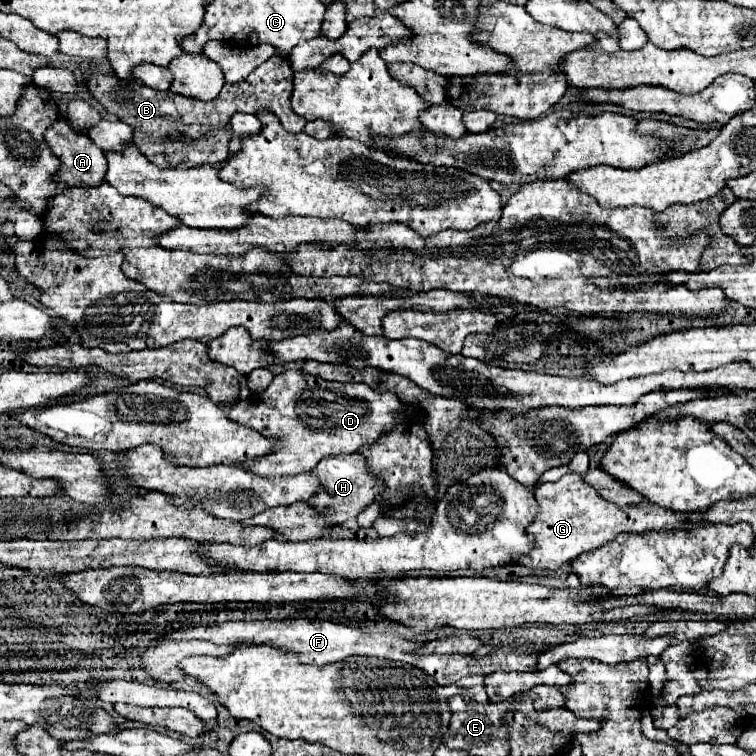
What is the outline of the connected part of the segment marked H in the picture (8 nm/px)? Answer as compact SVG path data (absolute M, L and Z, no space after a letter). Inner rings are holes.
M356 452L324 458L318 462L318 466L312 470L312 474L318 476L320 490L306 502L322 514L326 514L326 510L328 510L330 514L326 516L326 522L330 526L332 524L340 526L346 520L356 518L372 502L372 498L382 490L382 480L378 480L378 478L370 476L370 472L366 472L366 462Z

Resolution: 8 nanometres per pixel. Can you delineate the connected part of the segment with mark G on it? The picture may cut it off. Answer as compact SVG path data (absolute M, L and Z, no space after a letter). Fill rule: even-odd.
M564 474L558 482L544 482L534 492L540 512L536 514L536 520L528 526L528 534L534 536L534 548L524 554L516 556L514 562L528 566L528 568L540 568L540 570L558 570L562 564L568 564L576 560L582 552L592 552L608 542L614 540L618 534L628 532L646 532L646 530L664 530L664 528L680 528L682 526L682 514L662 510L656 504L646 506L628 506L618 508L616 504L610 504L602 500L596 490L582 480L580 474Z

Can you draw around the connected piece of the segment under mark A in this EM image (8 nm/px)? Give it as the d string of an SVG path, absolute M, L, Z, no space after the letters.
M58 114L56 122L46 130L46 142L50 144L50 150L54 152L56 158L60 158L62 166L60 170L56 172L54 180L58 182L64 182L68 186L74 186L74 184L82 184L82 186L100 186L104 182L104 174L106 174L106 156L104 152L86 136L86 134L78 134L72 130L72 126L66 122L64 114Z

